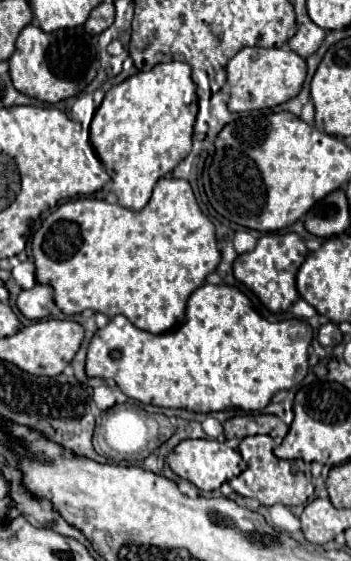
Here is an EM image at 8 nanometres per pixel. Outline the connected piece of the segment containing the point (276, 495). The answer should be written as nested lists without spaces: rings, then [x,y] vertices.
[[[255,435],[244,438],[238,446],[238,451],[247,463],[247,469],[238,477],[234,477],[230,481],[230,485],[236,493],[240,493],[244,497],[254,497],[266,507],[274,505],[274,503],[302,505],[314,493],[310,464],[298,459],[298,470],[296,470],[292,461],[284,461],[284,459],[278,459],[274,455],[274,447],[274,440],[269,435]]]

